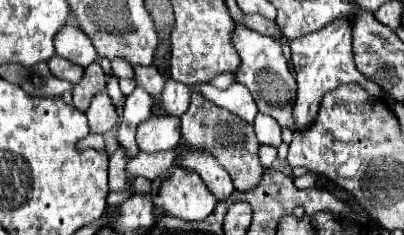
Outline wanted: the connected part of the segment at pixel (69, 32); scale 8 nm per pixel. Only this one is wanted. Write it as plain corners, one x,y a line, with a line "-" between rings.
67,22
65,28
61,28
55,36
55,52
83,68
87,68
91,62
97,60
97,52
91,44
91,40
81,32
73,22

